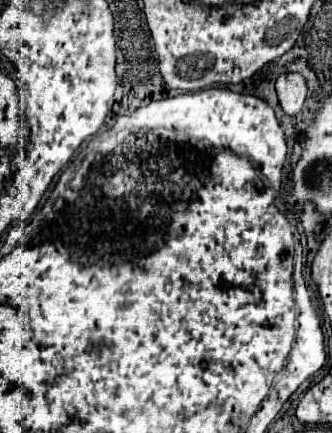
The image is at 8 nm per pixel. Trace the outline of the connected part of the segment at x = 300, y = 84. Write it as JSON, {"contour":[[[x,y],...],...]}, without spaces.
{"contour":[[[283,73],[279,75],[277,83],[279,105],[287,115],[297,115],[303,109],[307,99],[307,81],[301,73]]]}

